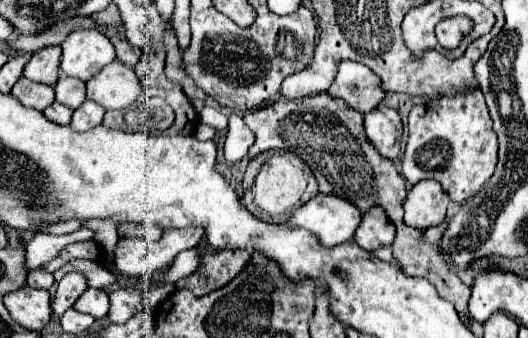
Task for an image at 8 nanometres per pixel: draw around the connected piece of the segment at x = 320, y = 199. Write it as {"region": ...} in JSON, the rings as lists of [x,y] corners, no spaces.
{"region":[[[318,193],[308,203],[298,207],[286,221],[290,227],[302,227],[316,235],[320,245],[336,247],[354,237],[362,213],[338,195]]]}

